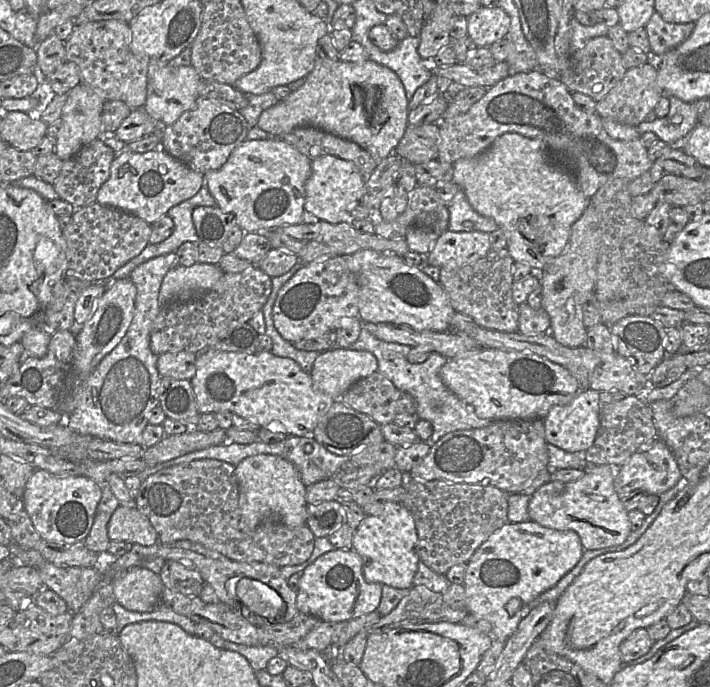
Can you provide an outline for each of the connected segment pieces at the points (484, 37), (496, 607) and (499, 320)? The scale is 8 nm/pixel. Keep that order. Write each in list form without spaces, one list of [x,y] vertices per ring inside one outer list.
[[[481,6],[467,18],[467,35],[477,47],[490,47],[505,38],[510,28],[510,17],[503,8]]]
[[[531,520],[508,522],[492,533],[466,564],[466,609],[491,623],[494,640],[506,642],[530,612],[529,604],[572,570],[583,552],[580,537],[574,531],[555,530]]]
[[[507,248],[490,250],[477,261],[462,267],[440,268],[439,283],[456,312],[466,314],[481,327],[516,332],[519,327],[519,304],[512,295],[514,260]]]

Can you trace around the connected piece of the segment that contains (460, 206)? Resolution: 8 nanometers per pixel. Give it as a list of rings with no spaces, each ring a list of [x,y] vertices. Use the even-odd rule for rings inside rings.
[[[460,188],[447,208],[450,214],[448,227],[450,231],[481,231],[489,234],[499,229],[493,219],[480,215],[472,208],[465,193]]]

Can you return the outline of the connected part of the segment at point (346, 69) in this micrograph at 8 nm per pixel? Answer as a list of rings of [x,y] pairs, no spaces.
[[[317,59],[304,84],[277,104],[264,110],[257,126],[270,136],[280,136],[302,126],[312,126],[338,137],[351,140],[365,149],[379,165],[393,154],[408,126],[408,100],[404,86],[391,69],[374,61],[362,63],[324,62]]]

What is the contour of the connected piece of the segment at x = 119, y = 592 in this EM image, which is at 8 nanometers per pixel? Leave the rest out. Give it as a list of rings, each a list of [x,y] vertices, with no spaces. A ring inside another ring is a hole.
[[[131,567],[112,576],[116,602],[135,612],[151,612],[160,605],[164,588],[159,575],[147,568]]]

